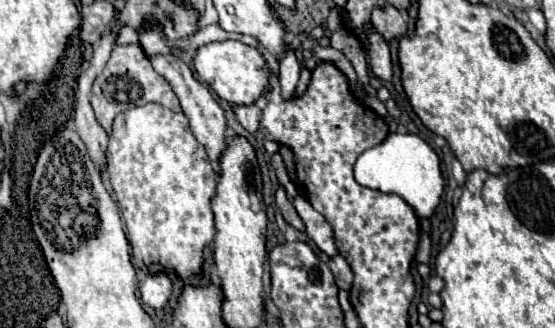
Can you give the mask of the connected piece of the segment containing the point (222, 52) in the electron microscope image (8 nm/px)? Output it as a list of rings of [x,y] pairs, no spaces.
[[[219,41],[201,45],[193,57],[193,67],[201,81],[205,81],[221,99],[231,105],[255,103],[269,83],[269,67],[263,55],[255,47],[243,45],[239,41]]]

